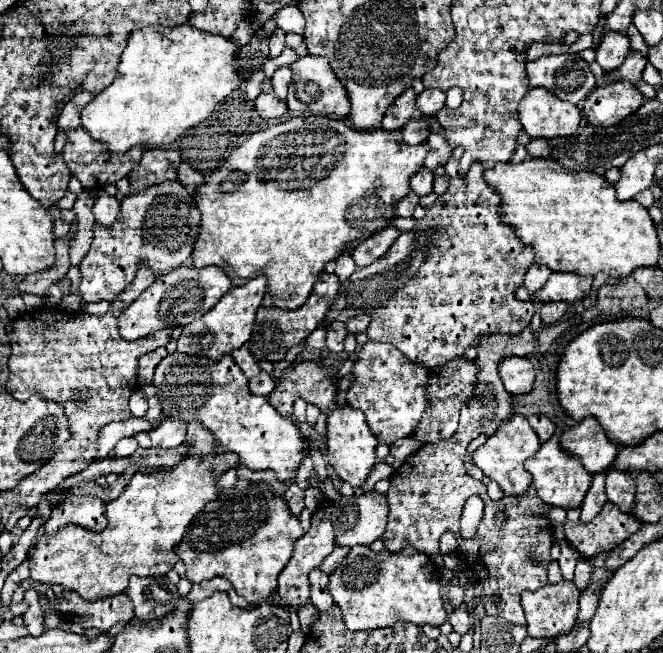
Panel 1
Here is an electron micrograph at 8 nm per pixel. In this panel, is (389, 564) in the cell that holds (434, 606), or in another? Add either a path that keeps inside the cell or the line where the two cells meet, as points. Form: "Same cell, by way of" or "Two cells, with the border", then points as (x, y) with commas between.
Same cell, by way of (388, 574)

